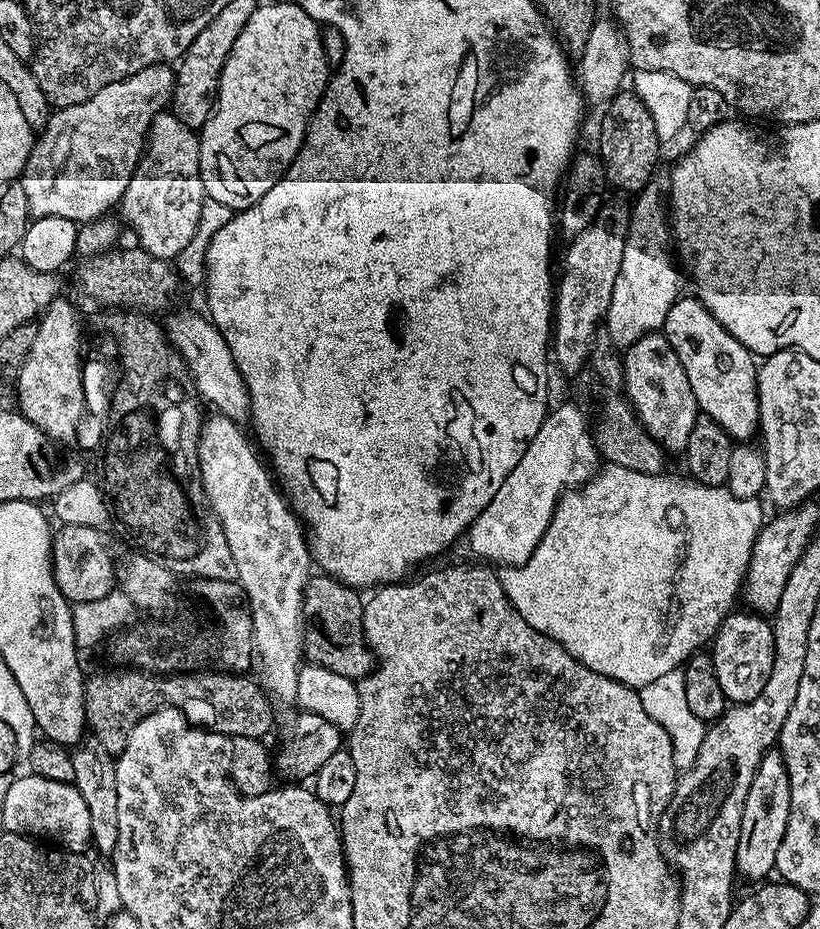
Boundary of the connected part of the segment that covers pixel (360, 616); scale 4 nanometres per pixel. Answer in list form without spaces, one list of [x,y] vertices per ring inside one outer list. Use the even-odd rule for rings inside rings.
[[[327,574],[309,575],[308,585],[304,587],[304,656],[307,663],[317,664],[326,670],[334,670],[334,674],[342,674],[342,678],[361,681],[370,675],[374,667],[372,647],[364,637],[364,600],[357,589]]]

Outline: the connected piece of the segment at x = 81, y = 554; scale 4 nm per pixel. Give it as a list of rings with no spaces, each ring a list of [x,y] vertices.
[[[65,524],[52,538],[52,569],[58,582],[58,590],[73,605],[82,602],[98,602],[114,590],[117,583],[117,561],[112,561],[112,548],[99,527]]]

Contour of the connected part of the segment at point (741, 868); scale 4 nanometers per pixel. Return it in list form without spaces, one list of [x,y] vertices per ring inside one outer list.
[[[773,748],[763,756],[750,784],[750,791],[743,803],[742,822],[738,830],[736,870],[742,877],[755,882],[764,882],[775,873],[778,846],[786,838],[786,824],[790,812],[790,780],[784,756]]]

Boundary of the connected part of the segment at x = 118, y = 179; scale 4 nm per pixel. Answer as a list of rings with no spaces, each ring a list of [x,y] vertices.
[[[155,64],[146,70],[138,70],[138,74],[130,74],[130,78],[122,82],[110,82],[110,86],[102,86],[102,90],[98,90],[98,94],[86,102],[55,109],[48,117],[48,125],[35,137],[30,158],[18,177],[26,192],[31,215],[36,218],[70,218],[80,226],[107,217],[126,194],[132,172],[144,155],[150,126],[157,114],[169,107],[174,85],[175,71],[167,64]]]

